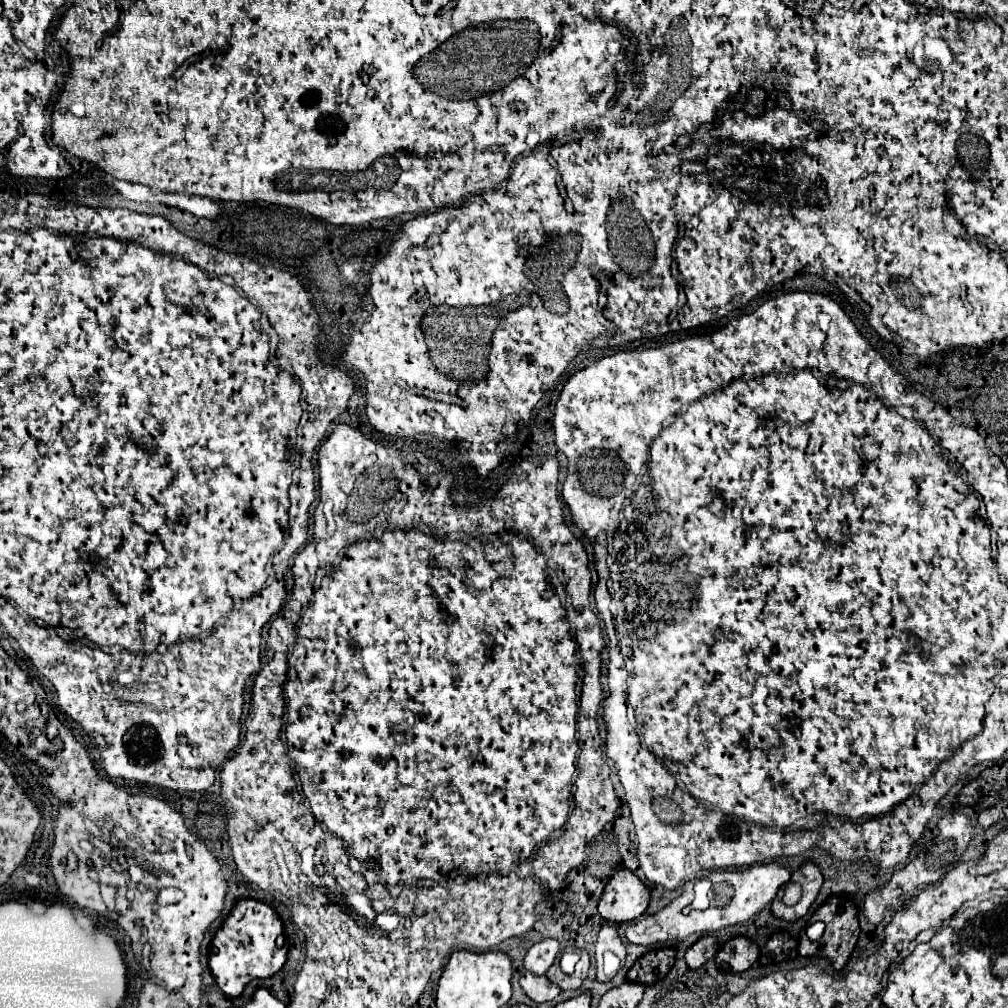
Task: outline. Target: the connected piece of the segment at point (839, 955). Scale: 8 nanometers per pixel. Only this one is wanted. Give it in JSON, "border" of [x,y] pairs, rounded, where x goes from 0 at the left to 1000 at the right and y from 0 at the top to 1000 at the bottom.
{"border":[[[824,889],[807,909],[805,915],[814,913],[818,917],[818,925],[811,935],[805,935],[801,931],[799,925],[795,925],[793,929],[793,946],[795,948],[816,948],[824,954],[824,958],[832,964],[838,960],[848,937],[850,937],[850,929],[852,929],[852,917],[850,917],[850,901],[846,899],[846,895],[842,891],[834,891],[834,889]]]}

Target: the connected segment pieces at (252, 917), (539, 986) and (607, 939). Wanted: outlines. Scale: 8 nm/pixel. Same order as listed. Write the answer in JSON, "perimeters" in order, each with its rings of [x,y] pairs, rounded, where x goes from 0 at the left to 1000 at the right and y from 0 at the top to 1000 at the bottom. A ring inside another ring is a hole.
{"perimeters":[[[[235,893],[233,901],[211,931],[215,944],[207,950],[207,960],[217,980],[225,988],[239,988],[249,972],[275,966],[285,952],[285,938],[277,937],[277,931],[281,931],[281,915],[271,901],[255,893]]],[[[519,964],[515,976],[517,976],[519,984],[529,994],[545,994],[551,988],[555,988],[555,984],[557,984],[557,980],[551,978],[551,976],[547,976],[543,972],[543,968],[533,968],[533,966],[527,966],[527,964]]],[[[598,919],[590,937],[590,950],[592,950],[592,972],[594,974],[602,974],[606,972],[604,968],[600,968],[598,964],[598,946],[600,944],[608,944],[616,954],[620,952],[620,937],[616,935],[610,919]]]]}

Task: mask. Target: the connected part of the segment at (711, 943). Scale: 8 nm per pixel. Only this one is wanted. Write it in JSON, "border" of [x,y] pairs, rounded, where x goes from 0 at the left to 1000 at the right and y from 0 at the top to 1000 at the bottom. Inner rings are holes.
{"border":[[[699,929],[695,933],[691,933],[680,946],[680,954],[684,962],[693,962],[703,950],[707,950],[711,946],[711,935],[705,929]]]}

